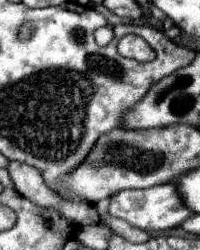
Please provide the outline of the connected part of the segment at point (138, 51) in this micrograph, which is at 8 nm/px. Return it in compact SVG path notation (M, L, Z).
M125 35L123 39L119 39L117 51L123 57L135 59L135 61L143 61L143 63L155 59L155 51L143 41L143 37L135 37L135 35Z

